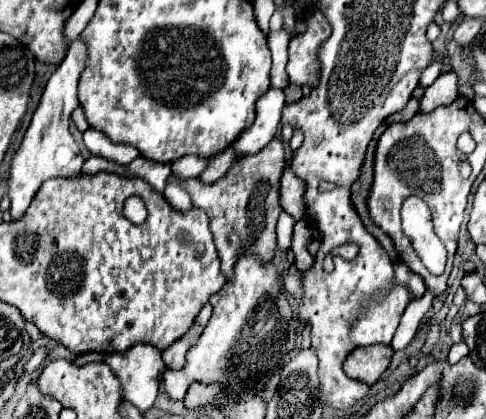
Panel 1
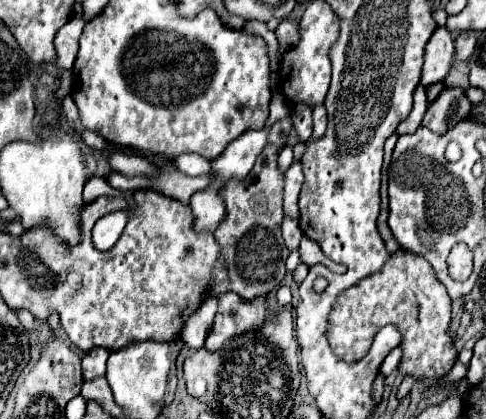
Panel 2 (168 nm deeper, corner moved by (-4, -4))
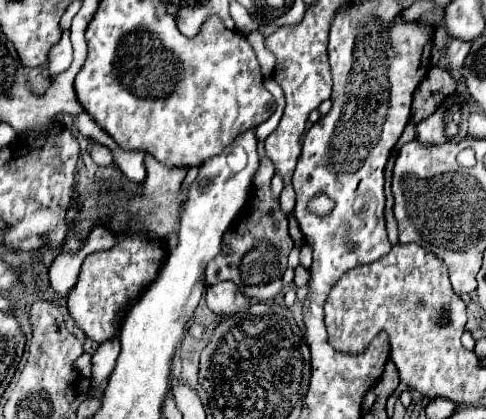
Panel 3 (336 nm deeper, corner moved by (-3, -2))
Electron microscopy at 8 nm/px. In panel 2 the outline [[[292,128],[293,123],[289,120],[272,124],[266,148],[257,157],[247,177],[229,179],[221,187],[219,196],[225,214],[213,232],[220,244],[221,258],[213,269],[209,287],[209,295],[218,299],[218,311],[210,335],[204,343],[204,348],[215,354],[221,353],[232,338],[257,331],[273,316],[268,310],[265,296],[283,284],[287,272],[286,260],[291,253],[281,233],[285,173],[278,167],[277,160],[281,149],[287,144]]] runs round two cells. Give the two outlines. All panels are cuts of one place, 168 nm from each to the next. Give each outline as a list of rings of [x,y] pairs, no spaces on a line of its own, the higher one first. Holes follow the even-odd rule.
[[[289,120],[272,124],[266,148],[257,157],[247,177],[229,179],[221,187],[219,196],[225,214],[213,232],[220,244],[221,258],[213,269],[210,296],[231,292],[241,299],[251,300],[266,296],[272,289],[283,284],[287,272],[286,260],[291,251],[286,247],[281,233],[285,173],[278,167],[277,160],[281,149],[287,144],[292,128],[293,123]]]
[[[227,292],[217,293],[215,297],[218,299],[218,311],[204,343],[204,348],[215,354],[221,353],[232,338],[257,331],[273,316],[265,296],[245,300]]]

